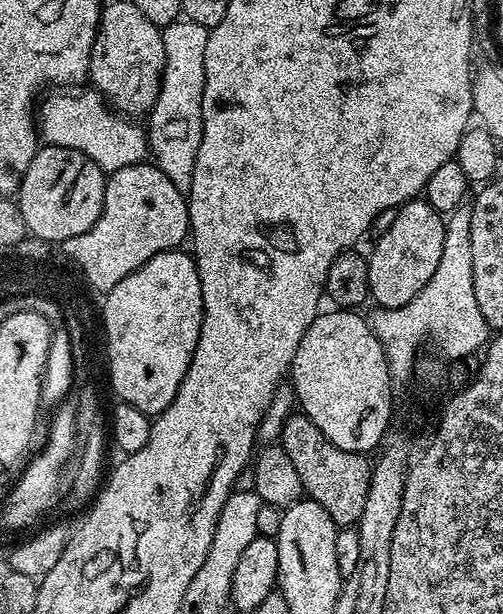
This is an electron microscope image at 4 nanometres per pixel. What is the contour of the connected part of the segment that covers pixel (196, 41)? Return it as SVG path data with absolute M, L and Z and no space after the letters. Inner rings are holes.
M176 21L162 28L165 69L157 101L145 123L150 158L184 193L191 190L193 165L201 145L201 97L205 89L205 41L208 28L190 21Z

